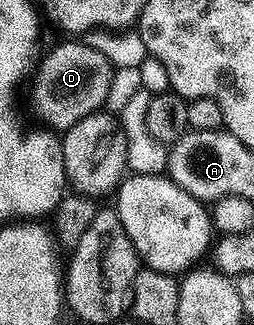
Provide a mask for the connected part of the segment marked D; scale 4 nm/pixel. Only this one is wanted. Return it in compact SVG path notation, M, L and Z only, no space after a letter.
M77 41L61 43L58 47L51 48L43 59L44 55L36 64L31 84L33 83L33 103L41 114L40 122L46 128L64 133L71 125L83 121L83 117L104 108L115 68L107 57L103 57L103 53L91 49L83 41Z

